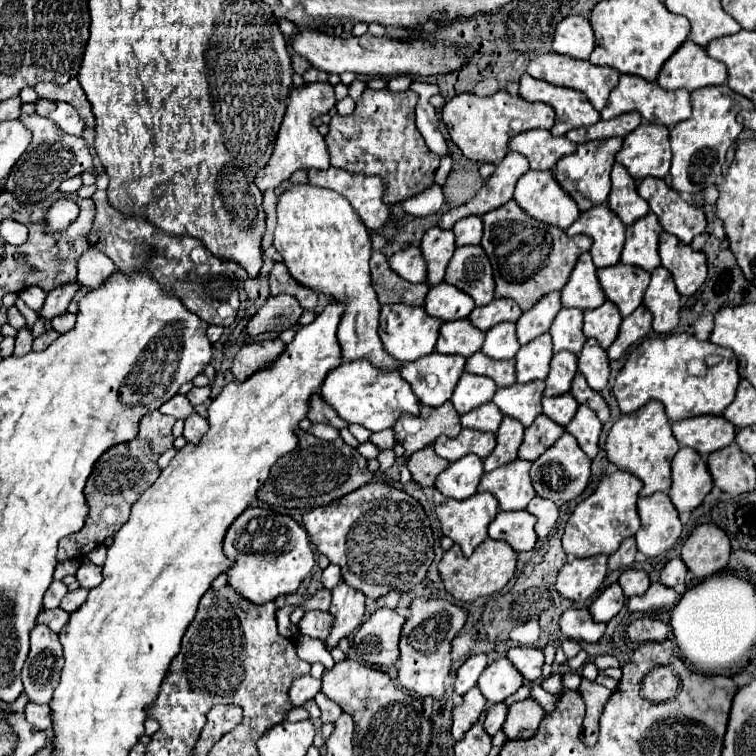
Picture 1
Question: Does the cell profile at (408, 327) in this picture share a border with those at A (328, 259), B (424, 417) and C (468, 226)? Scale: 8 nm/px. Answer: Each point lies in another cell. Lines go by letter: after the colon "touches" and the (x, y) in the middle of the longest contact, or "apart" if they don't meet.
A: touches (382, 341)
B: apart
C: apart

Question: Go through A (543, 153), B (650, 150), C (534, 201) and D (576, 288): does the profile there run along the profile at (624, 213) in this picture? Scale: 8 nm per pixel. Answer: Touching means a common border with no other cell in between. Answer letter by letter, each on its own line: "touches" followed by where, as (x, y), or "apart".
A: apart
B: touches (627, 171)
C: apart
D: apart

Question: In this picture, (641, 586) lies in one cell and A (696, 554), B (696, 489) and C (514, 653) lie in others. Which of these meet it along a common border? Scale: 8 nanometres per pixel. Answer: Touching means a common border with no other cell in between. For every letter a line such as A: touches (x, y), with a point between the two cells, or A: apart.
A: apart
B: apart
C: apart

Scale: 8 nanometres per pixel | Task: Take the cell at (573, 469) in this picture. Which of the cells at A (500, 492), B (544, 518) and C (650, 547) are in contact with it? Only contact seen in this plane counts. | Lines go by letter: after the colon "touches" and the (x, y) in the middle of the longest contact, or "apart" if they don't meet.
A: touches (531, 478)
B: touches (547, 498)
C: apart

